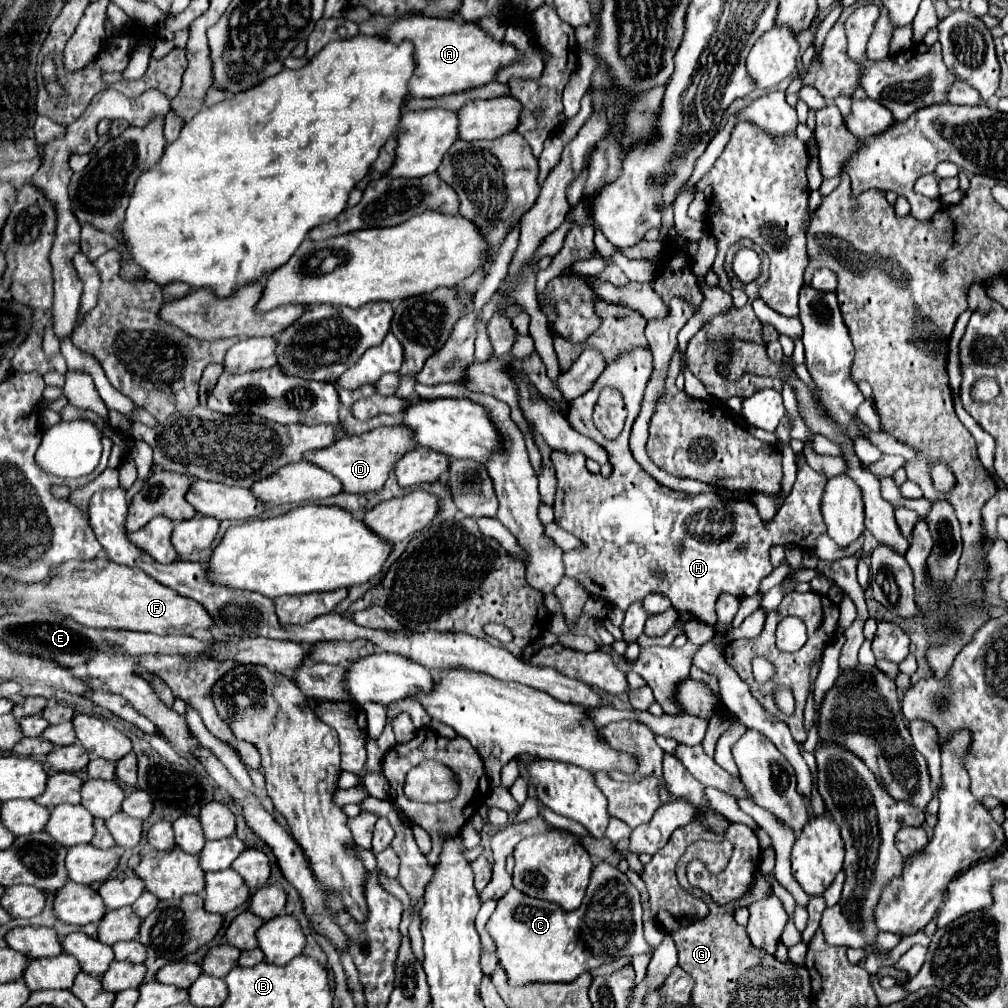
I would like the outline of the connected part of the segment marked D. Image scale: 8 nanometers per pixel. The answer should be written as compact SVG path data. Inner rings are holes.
M404 426L376 428L376 430L360 434L360 436L344 436L324 450L306 452L304 460L338 476L338 480L342 482L342 492L366 494L366 492L380 490L384 486L390 470L396 466L396 462L414 446L416 446L416 442L412 440L412 432L408 432L408 428L404 428Z

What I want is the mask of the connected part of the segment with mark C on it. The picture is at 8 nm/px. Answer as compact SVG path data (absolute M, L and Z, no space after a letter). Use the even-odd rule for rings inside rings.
M600 862L594 868L580 908L564 912L552 902L536 900L510 888L506 896L498 900L486 930L494 940L498 964L504 968L508 984L512 986L572 982L580 974L606 962L650 950L642 934L638 890L628 882L626 874L608 862Z

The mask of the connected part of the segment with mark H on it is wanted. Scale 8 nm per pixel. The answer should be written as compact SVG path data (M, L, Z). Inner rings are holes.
M632 348L616 356L594 386L570 402L570 424L602 444L610 456L612 474L608 478L590 474L582 454L552 454L558 478L554 522L582 542L582 548L564 552L564 576L578 580L588 594L600 596L620 610L626 610L634 600L650 592L662 592L670 596L676 610L690 612L698 620L714 626L714 606L720 594L728 592L736 598L752 596L758 592L762 578L772 574L774 568L768 554L772 546L800 544L804 550L814 548L816 538L826 532L820 512L826 476L814 472L806 460L800 458L794 488L768 524L760 520L752 502L728 500L726 504L716 492L690 496L660 486L636 464L628 448L630 428L640 412L650 374L650 350ZM604 388L618 390L628 408L624 430L616 440L606 440L592 422L592 408ZM658 570L664 572L662 582L654 582L654 572Z

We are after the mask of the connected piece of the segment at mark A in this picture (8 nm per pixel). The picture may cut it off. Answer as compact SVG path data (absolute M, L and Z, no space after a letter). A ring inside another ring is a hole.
M408 16L398 18L386 32L382 32L384 40L392 40L400 44L402 40L410 40L414 44L414 60L416 72L410 80L408 94L414 98L434 98L444 94L462 92L474 86L488 84L494 80L494 72L498 66L506 66L514 62L520 54L510 44L502 44L492 40L482 28L474 22L466 22L462 18L426 18L426 16Z

